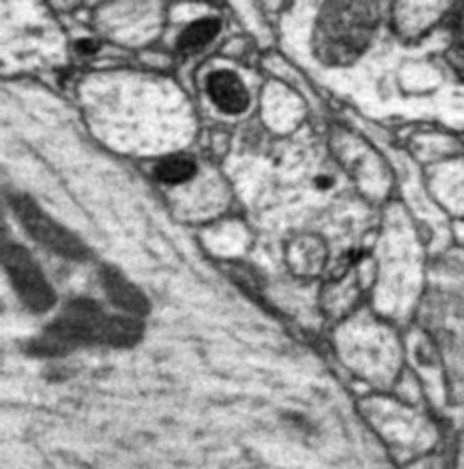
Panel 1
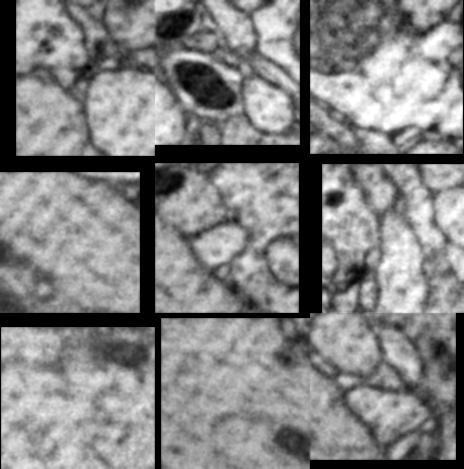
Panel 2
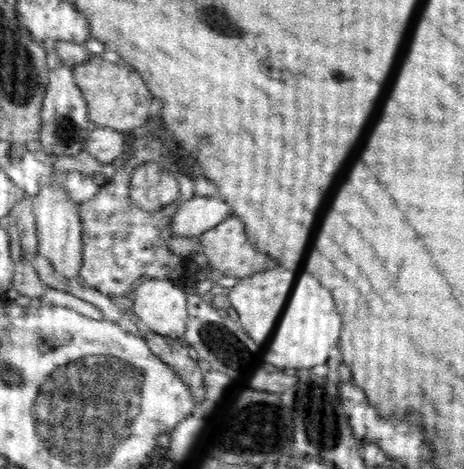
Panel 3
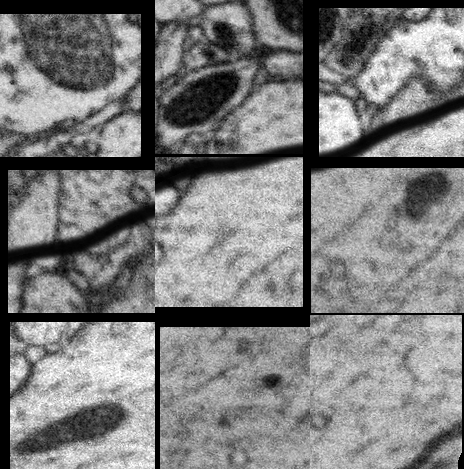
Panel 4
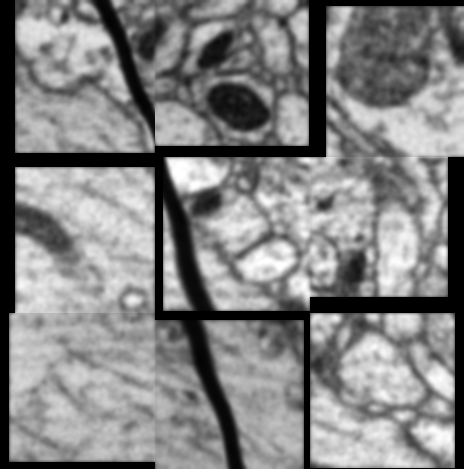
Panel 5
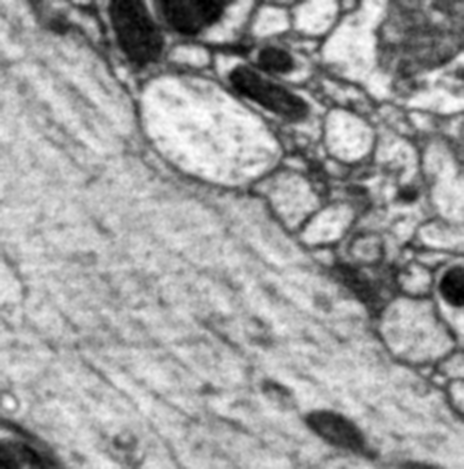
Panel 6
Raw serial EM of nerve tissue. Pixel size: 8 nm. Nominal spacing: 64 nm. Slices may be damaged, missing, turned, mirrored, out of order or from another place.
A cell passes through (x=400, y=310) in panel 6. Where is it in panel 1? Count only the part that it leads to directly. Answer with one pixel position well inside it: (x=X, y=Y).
(x=371, y=352)

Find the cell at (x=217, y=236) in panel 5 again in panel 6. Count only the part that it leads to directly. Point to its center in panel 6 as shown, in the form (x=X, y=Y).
(x=291, y=197)

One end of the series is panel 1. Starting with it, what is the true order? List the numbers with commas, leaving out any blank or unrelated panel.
1, 2, 5, 4, 3, 6

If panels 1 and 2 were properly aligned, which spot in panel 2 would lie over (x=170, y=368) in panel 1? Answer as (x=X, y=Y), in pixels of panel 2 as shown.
(x=182, y=381)

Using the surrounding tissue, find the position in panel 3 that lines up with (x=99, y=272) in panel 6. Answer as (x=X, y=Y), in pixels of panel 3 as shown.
(x=391, y=187)

